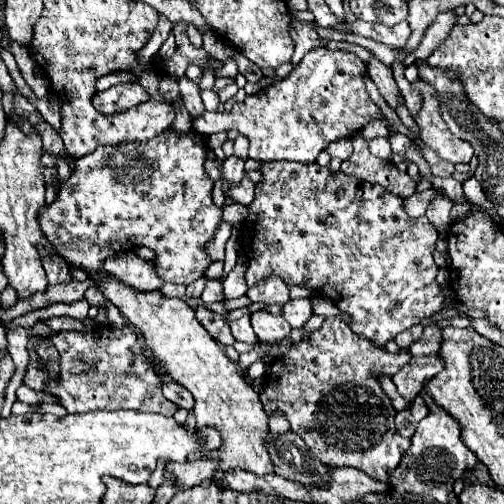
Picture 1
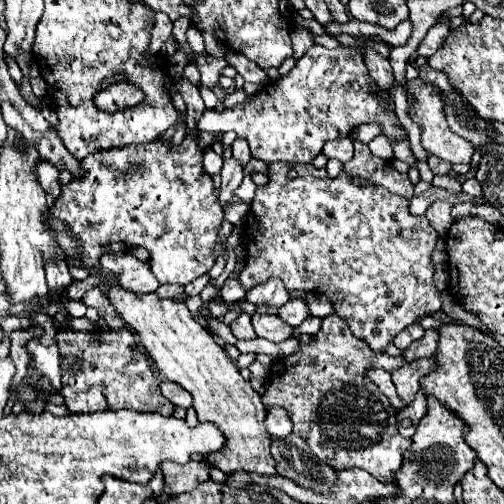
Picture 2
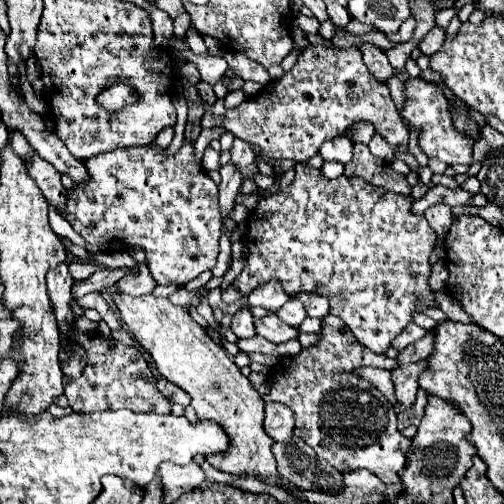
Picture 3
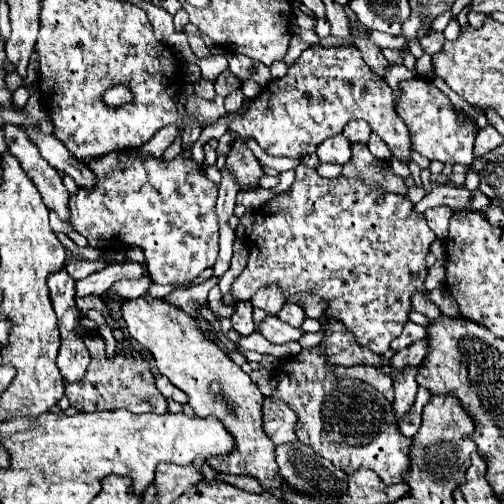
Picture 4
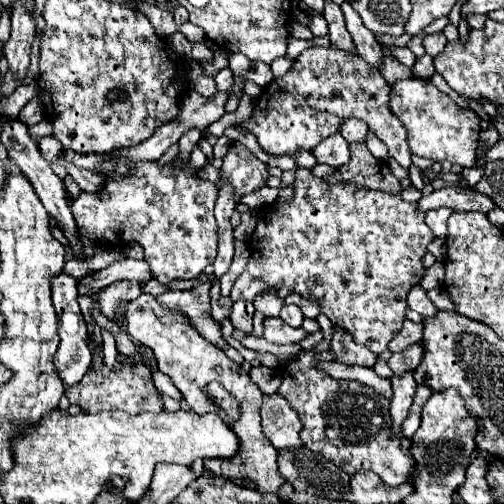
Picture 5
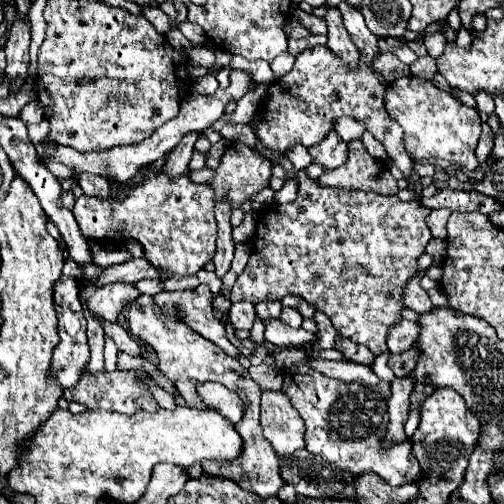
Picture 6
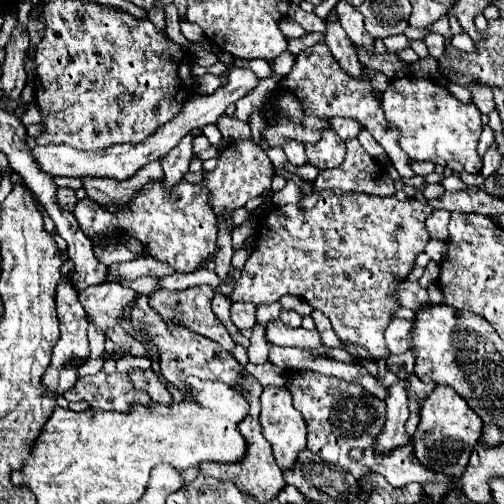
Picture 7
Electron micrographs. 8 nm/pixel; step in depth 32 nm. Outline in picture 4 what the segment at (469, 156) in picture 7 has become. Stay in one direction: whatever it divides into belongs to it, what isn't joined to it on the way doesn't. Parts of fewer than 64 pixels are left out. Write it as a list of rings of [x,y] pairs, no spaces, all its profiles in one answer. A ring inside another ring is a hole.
[[[410,78],[400,82],[400,96],[394,102],[398,116],[404,120],[410,132],[412,150],[428,160],[440,160],[450,164],[462,164],[466,168],[474,162],[474,140],[478,134],[476,120],[470,114],[456,112],[454,104],[426,78]]]

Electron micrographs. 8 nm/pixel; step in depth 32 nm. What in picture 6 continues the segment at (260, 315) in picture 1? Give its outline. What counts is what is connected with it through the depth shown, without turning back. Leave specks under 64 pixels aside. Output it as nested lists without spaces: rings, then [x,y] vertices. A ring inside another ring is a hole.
[[[266,320],[266,340],[272,342],[274,346],[280,348],[304,348],[304,346],[314,346],[318,342],[314,332],[306,332],[304,328],[290,328],[282,320]]]

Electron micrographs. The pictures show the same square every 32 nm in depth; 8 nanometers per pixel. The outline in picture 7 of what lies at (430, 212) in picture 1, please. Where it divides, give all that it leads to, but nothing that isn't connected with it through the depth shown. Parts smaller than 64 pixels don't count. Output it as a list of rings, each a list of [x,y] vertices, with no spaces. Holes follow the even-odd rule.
[[[434,210],[426,218],[426,230],[432,240],[446,240],[448,238],[448,220],[450,220],[448,210]]]

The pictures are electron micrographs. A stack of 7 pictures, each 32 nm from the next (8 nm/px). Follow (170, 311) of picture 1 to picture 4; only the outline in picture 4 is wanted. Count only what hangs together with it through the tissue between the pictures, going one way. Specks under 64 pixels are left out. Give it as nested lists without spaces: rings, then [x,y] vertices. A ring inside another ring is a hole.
[[[144,294],[136,300],[126,300],[122,306],[122,318],[126,322],[128,334],[154,354],[158,372],[168,376],[168,380],[188,396],[188,404],[194,408],[196,416],[216,416],[228,428],[228,432],[236,436],[236,450],[232,454],[208,458],[206,462],[220,474],[252,476],[264,490],[280,488],[284,480],[278,474],[274,444],[262,430],[260,408],[264,396],[250,376],[236,366],[218,344],[204,338],[192,316],[158,298],[152,298],[150,294]],[[210,382],[218,382],[222,386],[224,398],[218,398],[210,392]],[[224,400],[232,402],[236,416],[228,412]]]

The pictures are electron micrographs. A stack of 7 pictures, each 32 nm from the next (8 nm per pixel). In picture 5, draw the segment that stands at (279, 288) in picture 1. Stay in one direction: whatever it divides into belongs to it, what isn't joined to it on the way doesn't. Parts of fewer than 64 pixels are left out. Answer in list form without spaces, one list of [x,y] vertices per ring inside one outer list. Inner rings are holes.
[[[268,292],[268,294],[262,294],[254,300],[254,308],[258,312],[264,314],[264,318],[276,318],[280,314],[280,308],[282,308],[282,298],[278,298],[274,292]]]

